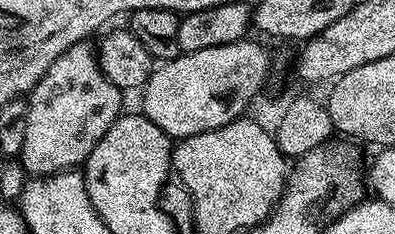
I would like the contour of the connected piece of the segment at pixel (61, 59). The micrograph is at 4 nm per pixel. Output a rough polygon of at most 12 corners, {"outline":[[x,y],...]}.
{"outline":[[92,42],[27,96],[26,176],[80,168],[122,114]]}

